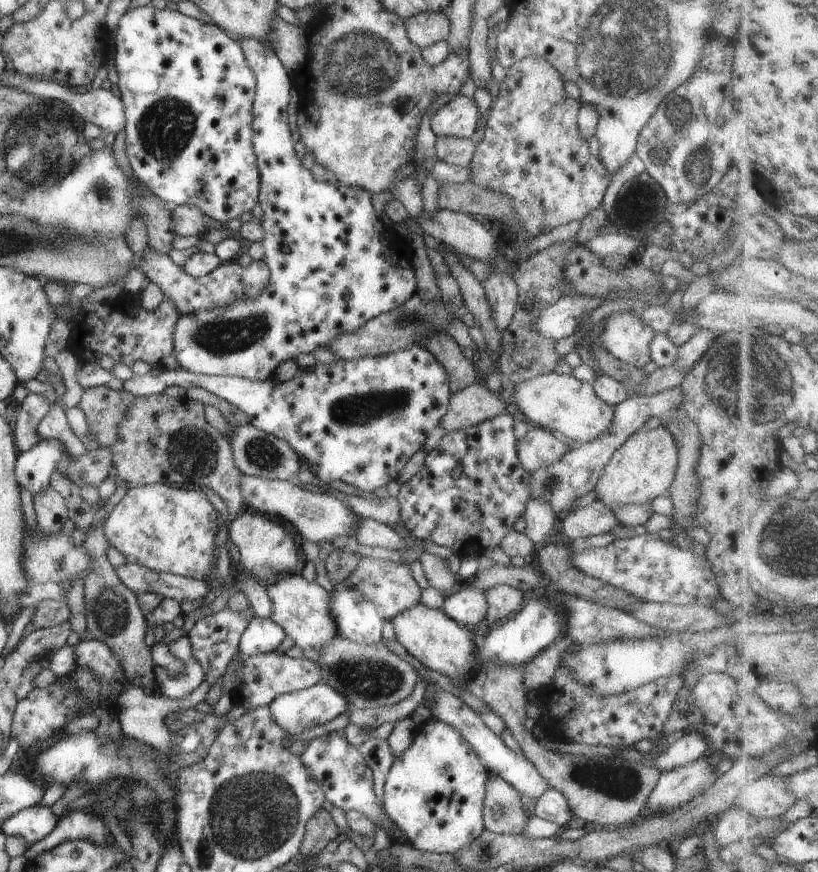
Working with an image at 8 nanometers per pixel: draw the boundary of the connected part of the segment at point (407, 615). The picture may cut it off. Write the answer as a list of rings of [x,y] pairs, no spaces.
[[[420,602],[398,612],[390,619],[396,641],[423,666],[447,676],[455,686],[472,691],[480,684],[476,674],[474,634],[465,625],[449,618],[442,610],[430,609]]]

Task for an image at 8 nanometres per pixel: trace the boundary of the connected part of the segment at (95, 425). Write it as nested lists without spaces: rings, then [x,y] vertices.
[[[96,386],[85,390],[77,407],[86,417],[87,430],[94,434],[92,444],[108,447],[115,440],[118,422],[134,398],[124,389]]]

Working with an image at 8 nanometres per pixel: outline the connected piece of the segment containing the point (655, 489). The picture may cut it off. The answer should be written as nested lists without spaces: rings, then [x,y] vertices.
[[[659,425],[656,428],[647,429],[641,426],[613,451],[592,491],[595,492],[597,499],[605,506],[615,507],[615,505],[619,506],[621,504],[650,503],[655,496],[667,494],[676,471],[677,449],[673,435],[665,427]]]

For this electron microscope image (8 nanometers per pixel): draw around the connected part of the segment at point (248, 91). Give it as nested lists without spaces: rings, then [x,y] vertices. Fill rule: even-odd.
[[[144,5],[127,9],[117,22],[114,38],[114,66],[118,74],[116,84],[120,90],[120,99],[124,106],[124,153],[129,161],[132,174],[139,183],[171,206],[187,205],[196,206],[209,220],[226,223],[232,218],[237,218],[241,213],[251,210],[258,202],[259,175],[256,160],[252,149],[252,100],[256,89],[256,78],[247,66],[241,47],[223,29],[214,25],[203,24],[196,19],[183,15],[179,11],[169,9],[156,9],[152,5]]]

